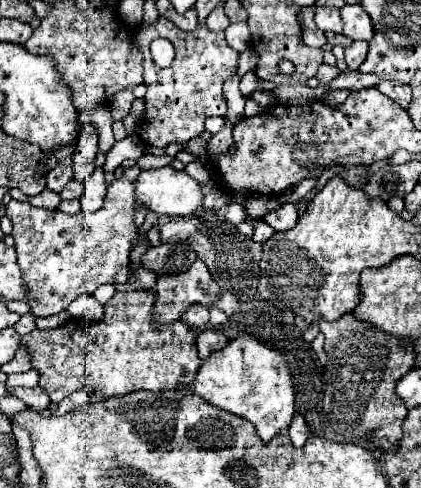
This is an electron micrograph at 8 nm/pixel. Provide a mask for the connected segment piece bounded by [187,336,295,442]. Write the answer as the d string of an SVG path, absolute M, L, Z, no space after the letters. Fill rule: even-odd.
M251 336L231 340L223 350L203 360L195 380L187 388L199 394L207 404L249 420L263 442L287 430L295 414L295 392L285 358Z

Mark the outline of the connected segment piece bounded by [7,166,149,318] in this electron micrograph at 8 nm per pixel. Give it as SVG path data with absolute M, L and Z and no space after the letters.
M137 166L127 168L123 178L109 186L105 204L95 214L63 214L59 210L33 208L25 202L11 200L7 204L7 216L13 222L13 240L21 278L27 286L27 304L31 314L53 316L65 310L77 296L93 294L101 284L123 284L129 274L129 254L137 244L147 244L133 224L135 190L133 180L141 170Z

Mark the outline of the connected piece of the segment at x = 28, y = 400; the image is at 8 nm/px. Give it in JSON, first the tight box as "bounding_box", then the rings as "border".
{"bounding_box":[11,386,51,412],"border":[[[35,386],[35,388],[13,388],[11,394],[17,396],[19,400],[23,400],[29,408],[33,408],[37,412],[47,410],[49,404],[51,404],[47,392],[43,388],[39,388],[39,386]]]}

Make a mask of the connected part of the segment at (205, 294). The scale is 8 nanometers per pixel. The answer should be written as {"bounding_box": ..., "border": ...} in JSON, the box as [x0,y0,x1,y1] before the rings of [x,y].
{"bounding_box":[155,260,239,326],"border":[[[195,260],[187,272],[183,274],[173,274],[173,276],[159,276],[157,284],[155,284],[155,292],[157,292],[157,300],[155,300],[155,326],[157,324],[169,324],[179,320],[185,310],[191,304],[215,304],[219,310],[223,310],[227,316],[235,314],[239,310],[239,300],[237,296],[233,296],[231,292],[223,290],[209,274],[207,266],[201,260]]]}

